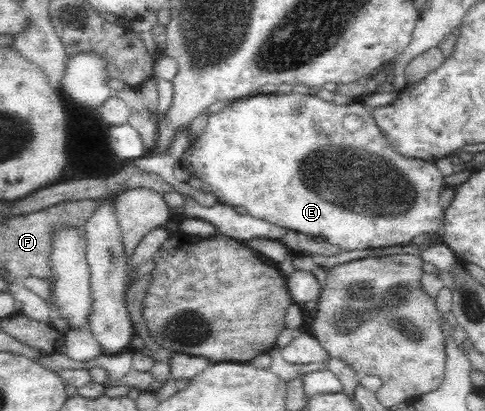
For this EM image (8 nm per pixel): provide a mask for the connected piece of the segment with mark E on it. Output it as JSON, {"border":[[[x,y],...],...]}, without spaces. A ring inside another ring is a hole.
{"border":[[[293,91],[285,95],[261,93],[261,95],[253,95],[253,97],[246,97],[245,99],[239,98],[217,113],[209,115],[204,131],[197,136],[195,143],[192,143],[183,152],[179,164],[185,167],[190,174],[207,183],[211,187],[211,193],[218,197],[219,203],[231,207],[243,207],[243,209],[247,209],[247,214],[263,221],[292,229],[294,232],[299,231],[299,233],[305,233],[305,235],[321,237],[323,241],[328,241],[331,245],[339,247],[340,251],[410,244],[415,235],[436,232],[439,225],[441,225],[440,219],[444,211],[439,205],[439,195],[441,195],[441,190],[447,187],[444,181],[445,176],[432,161],[409,158],[397,153],[393,146],[389,144],[385,135],[381,133],[375,118],[371,116],[370,109],[362,101],[337,105],[333,101],[319,99],[315,94],[299,95],[299,93]],[[349,114],[358,115],[363,119],[362,127],[356,132],[349,132],[342,124],[343,118]]]}

